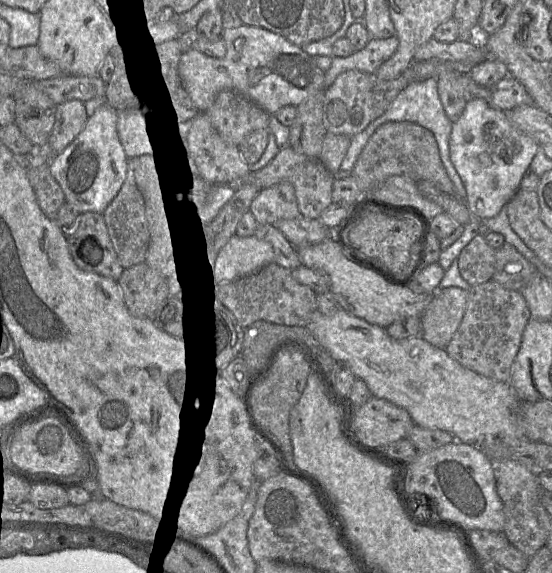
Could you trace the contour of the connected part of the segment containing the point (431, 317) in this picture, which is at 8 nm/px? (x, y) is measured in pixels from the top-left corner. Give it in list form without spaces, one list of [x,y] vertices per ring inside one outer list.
[[[457,287],[438,290],[421,315],[422,338],[445,349],[459,328],[468,303],[469,291]]]

